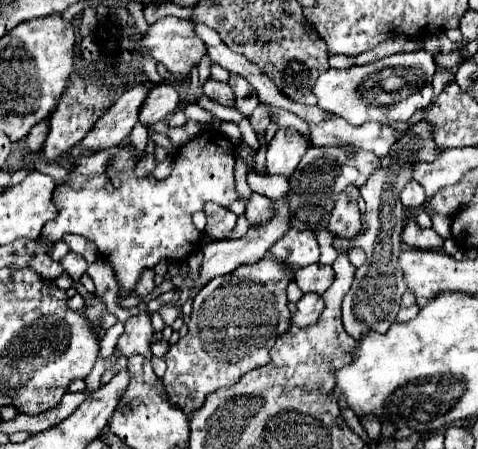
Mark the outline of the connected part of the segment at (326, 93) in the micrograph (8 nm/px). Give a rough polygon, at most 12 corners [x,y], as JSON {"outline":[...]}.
{"outline":[[400,52],[318,76],[318,108],[352,126],[430,104],[436,62]]}

